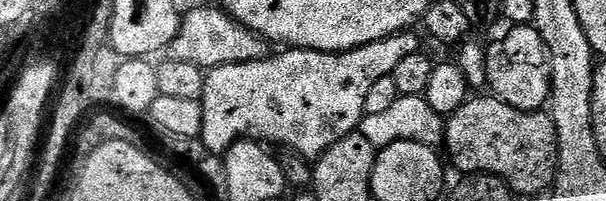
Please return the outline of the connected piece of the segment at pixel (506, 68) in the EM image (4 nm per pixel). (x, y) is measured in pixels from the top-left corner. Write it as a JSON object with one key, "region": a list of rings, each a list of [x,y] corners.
{"region":[[[512,26],[507,30],[509,32],[501,40],[487,45],[487,87],[499,100],[523,112],[543,109],[552,95],[552,63],[548,61],[548,47],[534,26]]]}

